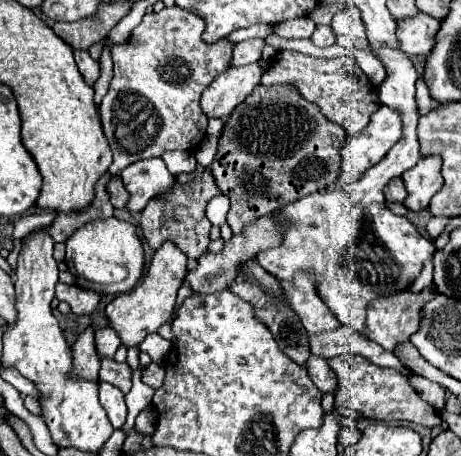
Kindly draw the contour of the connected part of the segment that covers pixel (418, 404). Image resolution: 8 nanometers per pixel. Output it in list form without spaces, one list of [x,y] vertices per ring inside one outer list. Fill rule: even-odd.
[[[352,354],[331,357],[329,365],[337,375],[335,405],[347,407],[351,411],[357,411],[377,421],[411,421],[411,423],[421,423],[427,427],[435,427],[441,423],[439,411],[433,409],[427,401],[423,401],[419,393],[409,385],[409,381],[399,371],[377,367],[369,359]]]

